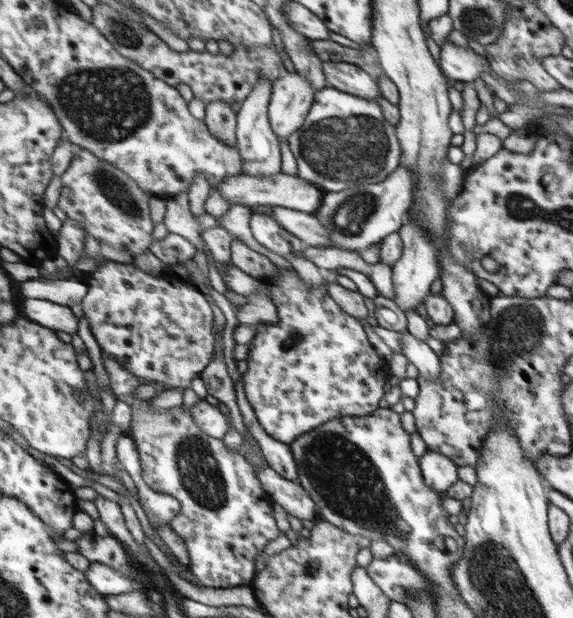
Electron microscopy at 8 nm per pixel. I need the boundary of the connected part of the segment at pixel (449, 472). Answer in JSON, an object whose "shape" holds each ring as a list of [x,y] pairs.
{"shape":[[[427,450],[419,458],[419,464],[425,485],[434,489],[435,493],[443,494],[457,479],[457,466],[442,453]]]}

